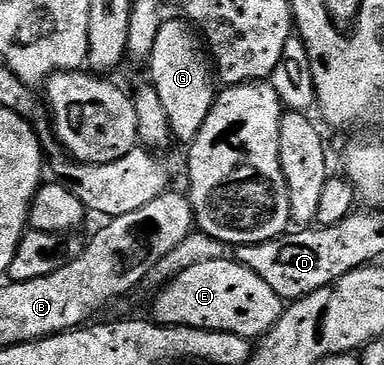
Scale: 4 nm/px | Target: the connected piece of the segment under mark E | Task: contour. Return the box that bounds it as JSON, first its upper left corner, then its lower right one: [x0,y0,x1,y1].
[151,257,286,341]

